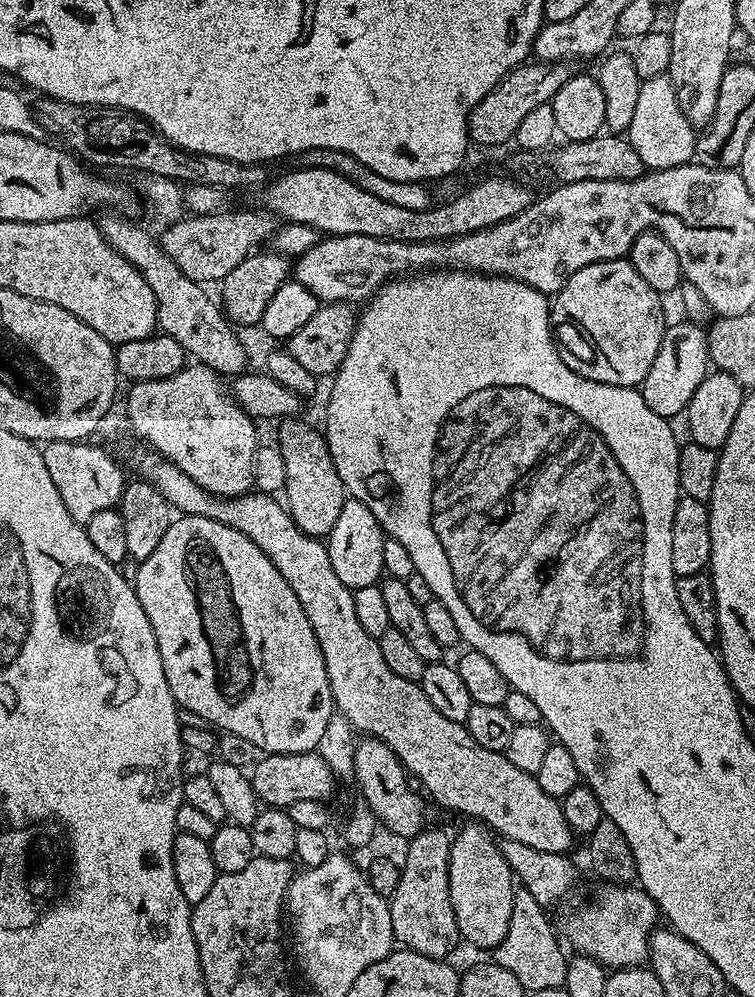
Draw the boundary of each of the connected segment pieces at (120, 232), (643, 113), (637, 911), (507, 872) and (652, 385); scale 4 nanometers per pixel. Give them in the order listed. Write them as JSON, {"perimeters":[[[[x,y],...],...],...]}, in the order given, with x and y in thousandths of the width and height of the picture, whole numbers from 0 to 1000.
{"perimeters":[[[[138,215],[131,218],[132,233],[146,243],[167,263],[172,263],[185,272],[188,279],[193,279],[193,285],[199,291],[204,291],[204,303],[207,304],[207,324],[216,336],[230,339],[242,347],[245,354],[254,357],[256,362],[264,363],[269,368],[282,369],[289,375],[307,373],[322,374],[330,368],[327,357],[318,342],[318,334],[302,320],[290,304],[286,305],[274,297],[266,286],[258,285],[230,263],[225,263],[225,257],[220,251],[215,251],[211,240],[200,237],[185,225],[159,217],[164,215]]],[[[881,74],[849,83],[840,118],[834,118],[829,138],[840,146],[840,150],[845,150],[845,158],[850,158],[854,170],[891,169],[918,163],[923,135],[923,129],[918,128],[903,106],[898,104],[898,94],[893,94],[887,77]]],[[[800,887],[789,895],[789,900],[780,907],[774,907],[744,931],[744,939],[763,950],[764,956],[787,961],[801,972],[841,971],[852,968],[860,962],[861,952],[858,942],[872,927],[872,912],[869,906],[857,899],[853,892],[846,889],[828,889],[825,887]]],[[[630,824],[603,836],[599,852],[596,853],[596,905],[601,909],[601,921],[607,925],[609,942],[617,948],[626,947],[630,951],[650,953],[670,941],[670,933],[675,933],[675,913],[678,912],[678,896],[681,894],[681,880],[670,861],[662,856],[661,846],[645,829]]],[[[905,323],[906,325],[886,324],[877,335],[877,347],[872,347],[872,356],[861,367],[861,375],[856,375],[853,384],[845,391],[866,411],[866,415],[881,419],[891,419],[910,410],[914,399],[919,399],[919,391],[938,376],[940,362],[938,359],[938,334],[925,324]]]]}

